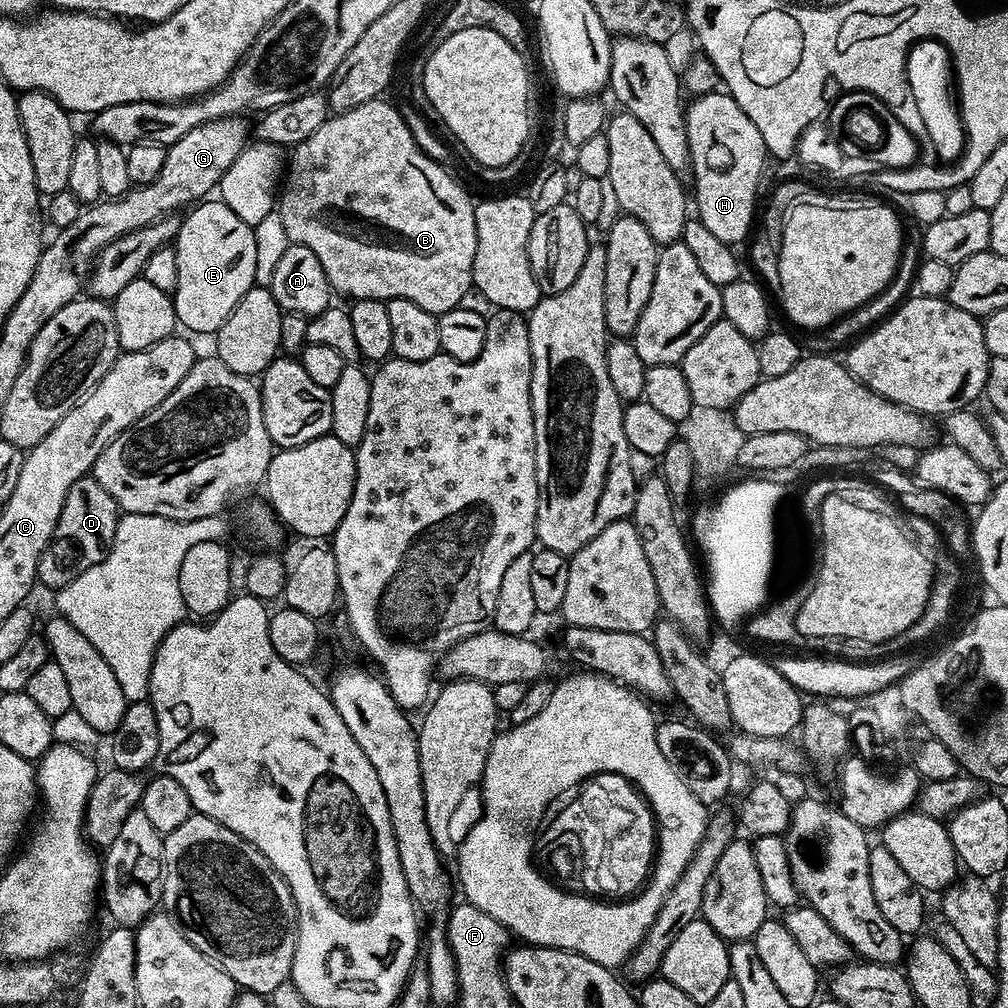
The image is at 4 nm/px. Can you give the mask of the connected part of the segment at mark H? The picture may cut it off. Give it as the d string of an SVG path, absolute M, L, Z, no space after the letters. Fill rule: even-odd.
M717 90L697 96L686 108L688 122L689 150L691 152L690 172L696 175L696 200L694 196L694 212L699 220L722 242L736 246L739 240L747 241L752 228L752 215L756 212L758 197L758 178L766 171L766 149L762 142L762 134L758 134L758 126L746 118L742 106L734 102L727 91Z

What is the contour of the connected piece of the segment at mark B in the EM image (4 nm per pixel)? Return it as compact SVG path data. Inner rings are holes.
M377 98L370 102L362 102L362 106L354 106L350 110L345 112L338 112L329 115L326 122L322 122L322 126L318 126L318 130L314 130L314 134L310 134L310 138L306 138L306 142L296 145L291 149L290 159L287 161L286 179L282 184L282 191L278 196L278 211L282 218L282 226L286 226L286 234L289 241L294 244L301 244L306 246L310 250L314 250L314 255L318 257L318 262L322 262L322 270L326 270L326 278L330 282L333 293L339 294L340 292L344 296L352 296L353 301L358 300L383 300L385 302L390 300L397 300L398 298L406 298L410 302L414 302L414 306L422 306L422 310L427 312L441 313L449 312L452 308L458 308L459 302L462 299L462 294L466 293L466 290L472 286L472 267L474 266L474 250L476 249L476 223L474 222L474 214L476 213L474 207L474 200L468 197L468 192L447 172L445 165L436 160L432 160L426 153L421 152L418 146L418 142L414 140L414 135L411 134L407 128L406 122L403 120L403 116L400 113L399 107L394 103L387 104L387 99Z

